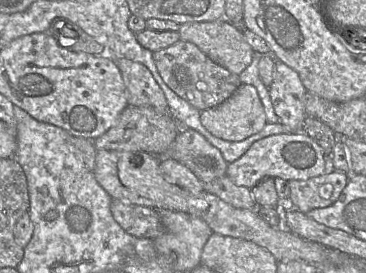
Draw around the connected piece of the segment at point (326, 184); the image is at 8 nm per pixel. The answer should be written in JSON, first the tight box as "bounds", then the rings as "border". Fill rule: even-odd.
{"bounds":[288,171,347,214],"border":[[[335,171],[306,180],[290,180],[288,187],[295,209],[306,214],[336,202],[347,182],[347,172]]]}

